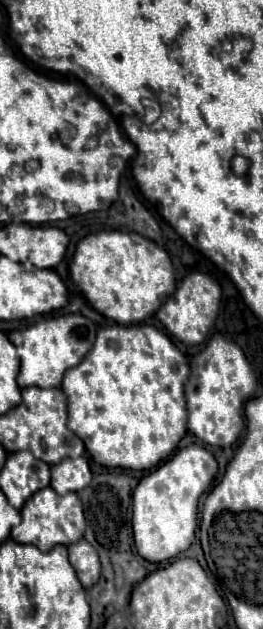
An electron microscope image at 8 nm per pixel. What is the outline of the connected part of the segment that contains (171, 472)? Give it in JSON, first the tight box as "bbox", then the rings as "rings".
{"bbox":[133,445,217,563],"rings":[[[189,445],[181,451],[177,451],[171,461],[163,461],[155,471],[145,475],[139,485],[133,491],[133,539],[135,539],[135,549],[137,553],[151,563],[163,563],[173,559],[175,555],[187,551],[195,539],[197,531],[197,513],[199,513],[199,497],[211,487],[213,479],[217,475],[217,461],[215,457],[199,445]]]}

